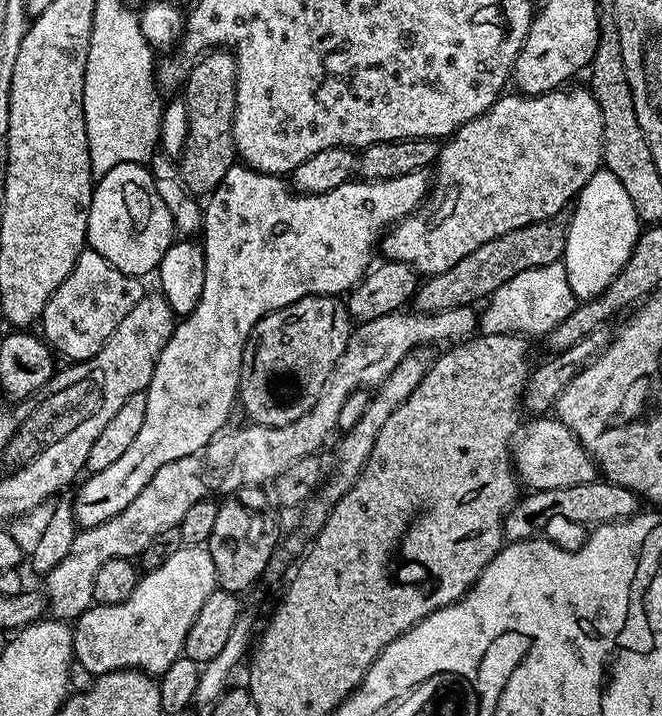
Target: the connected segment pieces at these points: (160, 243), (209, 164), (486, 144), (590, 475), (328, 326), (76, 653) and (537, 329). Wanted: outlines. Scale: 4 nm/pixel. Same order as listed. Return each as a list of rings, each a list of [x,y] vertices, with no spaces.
[[[123,164],[114,166],[105,176],[95,181],[92,189],[92,201],[90,202],[90,214],[88,215],[87,247],[91,251],[102,254],[110,266],[122,270],[122,274],[144,278],[147,272],[155,273],[162,262],[162,254],[174,242],[174,229],[170,210],[166,210],[166,202],[158,198],[156,189],[156,177],[142,164]]]
[[[209,50],[199,57],[187,69],[186,79],[182,85],[182,99],[188,111],[188,129],[186,130],[186,146],[178,156],[180,181],[188,187],[188,191],[196,198],[207,198],[212,191],[226,178],[226,170],[237,163],[236,143],[232,127],[234,126],[234,110],[236,109],[236,58],[227,50]]]
[[[568,86],[563,90],[554,92],[544,92],[541,96],[526,96],[523,94],[515,94],[516,96],[501,95],[500,99],[495,100],[490,106],[488,112],[483,112],[478,118],[466,122],[457,132],[447,137],[443,141],[440,157],[436,159],[434,179],[431,181],[430,191],[424,203],[420,205],[415,214],[408,216],[405,220],[398,221],[384,233],[378,245],[379,251],[381,253],[385,252],[385,257],[388,260],[397,260],[403,264],[409,264],[417,274],[427,278],[434,274],[442,274],[442,270],[450,270],[450,266],[454,266],[454,262],[462,262],[462,258],[466,258],[466,254],[474,254],[474,250],[478,250],[478,246],[486,246],[486,242],[506,234],[510,230],[518,230],[518,226],[526,226],[530,222],[545,220],[551,216],[558,215],[559,212],[565,211],[575,201],[576,197],[580,195],[582,186],[586,186],[586,182],[590,182],[592,175],[602,167],[604,154],[604,147],[602,146],[602,110],[598,106],[598,102],[591,90],[587,87],[572,87]]]
[[[548,414],[529,419],[517,432],[512,445],[512,466],[519,483],[534,492],[566,490],[566,486],[593,484],[598,478],[596,463],[586,454],[582,442],[566,425]]]
[[[303,296],[298,298],[298,302],[290,302],[290,306],[282,306],[263,316],[250,330],[242,354],[238,404],[244,407],[245,414],[249,416],[247,419],[267,428],[290,426],[290,422],[298,422],[298,418],[302,418],[302,414],[309,412],[318,402],[328,376],[346,350],[353,327],[354,321],[348,315],[347,303],[334,296]]]
[[[180,547],[162,566],[145,571],[137,579],[134,594],[126,602],[93,603],[87,608],[74,621],[72,655],[94,678],[121,668],[143,670],[159,678],[183,653],[186,634],[190,634],[202,602],[217,586],[214,558],[210,558],[207,547]]]
[[[562,262],[546,267],[526,270],[504,282],[489,297],[484,312],[478,318],[478,328],[482,334],[514,333],[531,336],[546,336],[550,329],[567,318],[577,306],[577,300],[570,290],[566,270]]]

